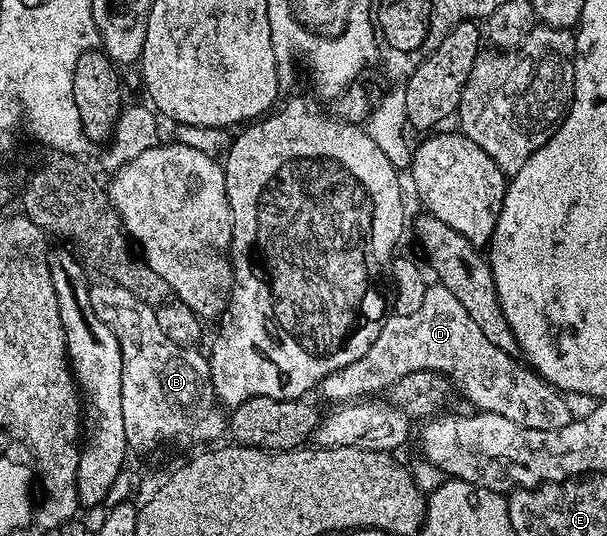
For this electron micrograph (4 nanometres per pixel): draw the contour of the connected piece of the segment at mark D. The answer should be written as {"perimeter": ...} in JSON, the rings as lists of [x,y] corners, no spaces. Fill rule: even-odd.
{"perimeter":[[[434,283],[427,288],[424,303],[420,303],[419,309],[412,311],[412,315],[394,313],[387,316],[382,322],[382,330],[376,343],[372,343],[372,347],[368,347],[368,351],[364,351],[364,355],[356,359],[356,363],[348,363],[348,367],[332,371],[332,375],[322,380],[320,393],[323,393],[328,400],[334,401],[330,403],[353,403],[371,395],[381,394],[378,393],[381,389],[382,392],[389,390],[390,386],[395,385],[400,378],[412,371],[430,369],[433,373],[443,373],[450,380],[451,386],[457,392],[459,389],[474,404],[475,410],[504,415],[504,419],[512,419],[512,423],[520,423],[520,427],[532,427],[536,431],[559,429],[567,425],[572,420],[570,405],[566,402],[569,400],[543,377],[538,376],[533,369],[525,364],[517,365],[514,360],[511,354],[500,351],[496,343],[488,343],[484,331],[476,327],[472,315],[464,311],[460,299],[456,299],[452,291],[448,291],[441,283]]]}

